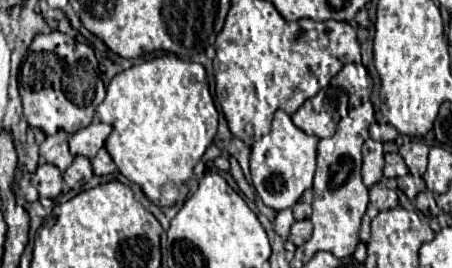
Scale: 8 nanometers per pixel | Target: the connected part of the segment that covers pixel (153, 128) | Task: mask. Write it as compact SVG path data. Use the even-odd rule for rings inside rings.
M175 55L157 57L115 75L106 86L103 103L95 111L95 119L113 125L113 131L105 141L105 149L111 153L117 169L131 183L139 185L145 197L159 207L173 207L185 201L189 191L187 181L193 177L193 167L217 135L217 117L219 113L215 109L215 99L209 91L203 65L181 61Z

